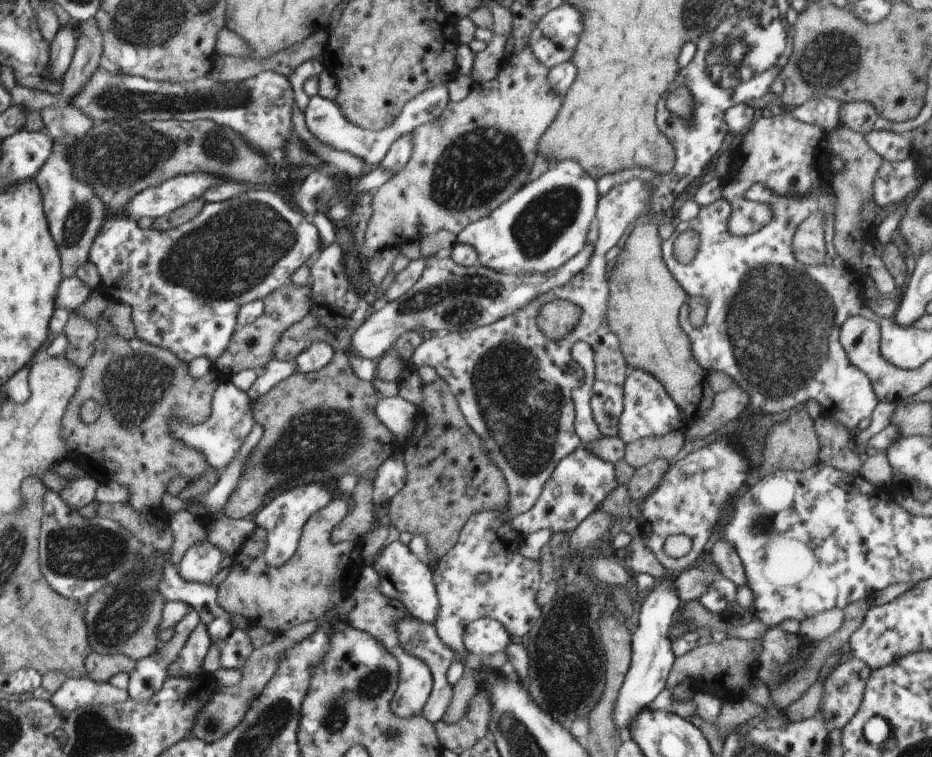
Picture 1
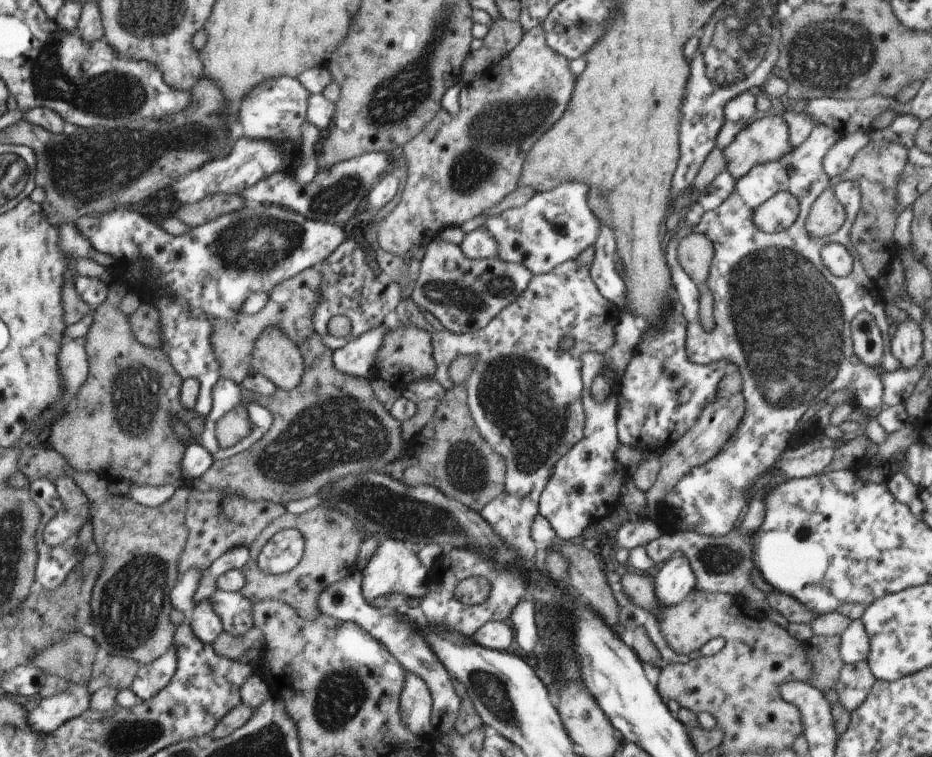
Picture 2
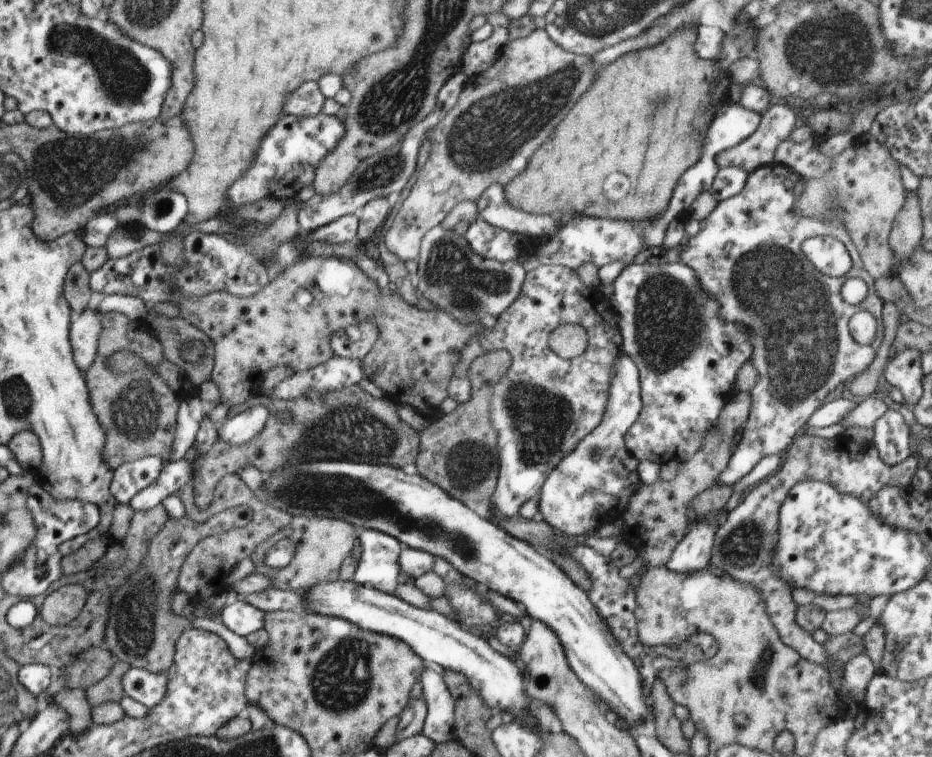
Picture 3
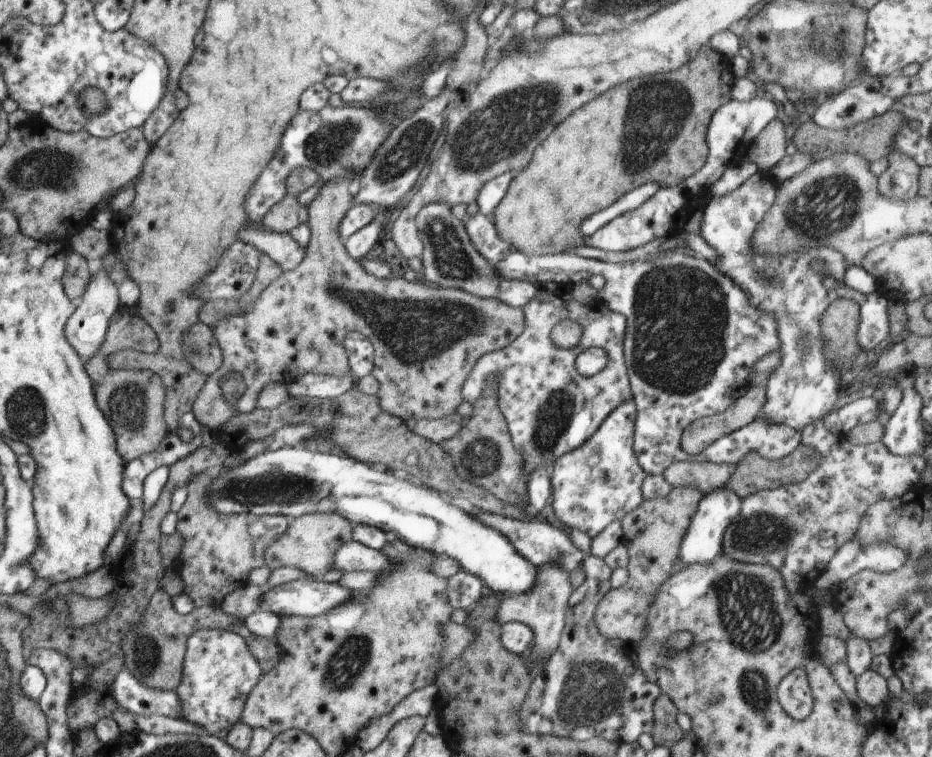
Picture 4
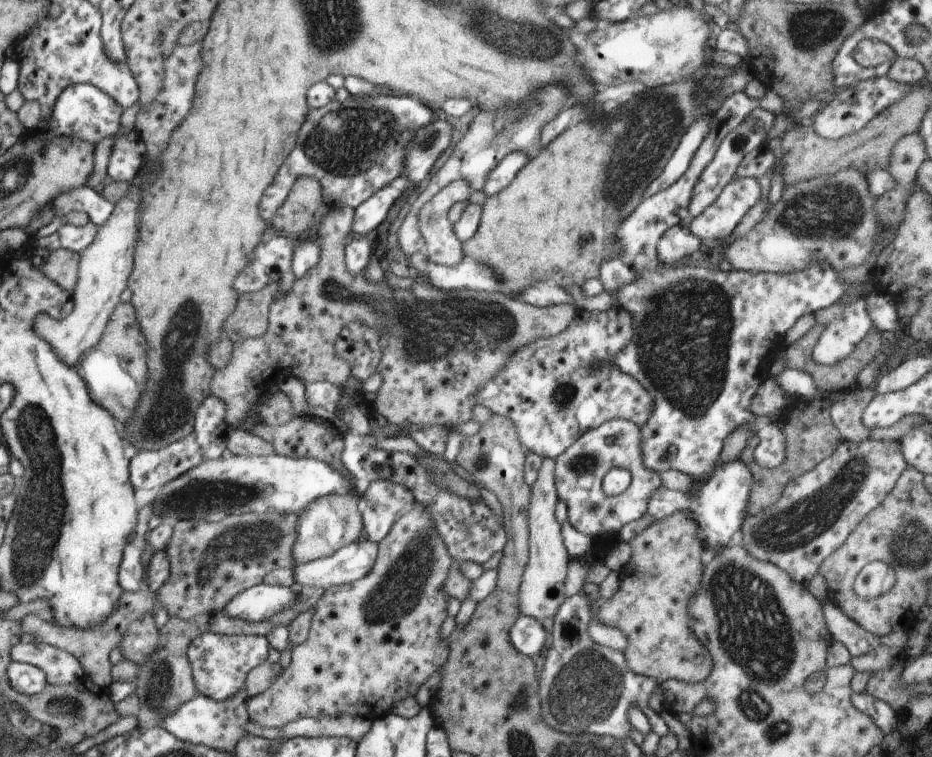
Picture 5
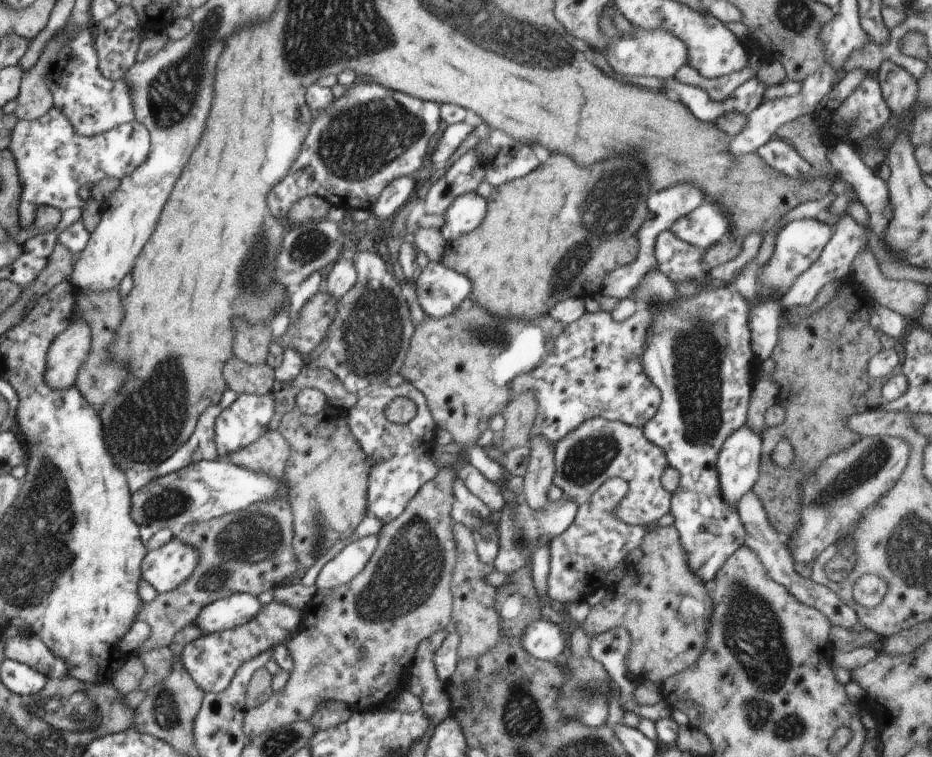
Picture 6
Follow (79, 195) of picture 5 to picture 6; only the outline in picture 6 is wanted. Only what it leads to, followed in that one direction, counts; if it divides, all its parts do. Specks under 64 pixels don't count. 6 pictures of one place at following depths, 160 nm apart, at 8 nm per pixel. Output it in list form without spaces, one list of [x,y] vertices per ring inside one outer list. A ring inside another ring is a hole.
[[[55,106],[36,120],[17,120],[8,150],[13,154],[21,184],[19,226],[30,226],[41,207],[51,206],[60,212],[69,208],[83,210],[86,204],[77,194],[79,188],[90,187],[107,176],[120,180],[131,174],[146,160],[148,147],[147,130],[135,121],[93,136],[80,136],[73,130],[69,118]]]

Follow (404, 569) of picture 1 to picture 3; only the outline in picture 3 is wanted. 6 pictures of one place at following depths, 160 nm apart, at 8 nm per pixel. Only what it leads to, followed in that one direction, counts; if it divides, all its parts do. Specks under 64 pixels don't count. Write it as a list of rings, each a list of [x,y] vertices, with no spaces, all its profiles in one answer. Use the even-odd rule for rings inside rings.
[[[363,529],[358,530],[357,544],[361,546],[361,556],[353,573],[355,584],[392,595],[399,584],[416,584],[415,578],[403,574],[397,566],[401,544],[395,538],[374,529]]]

